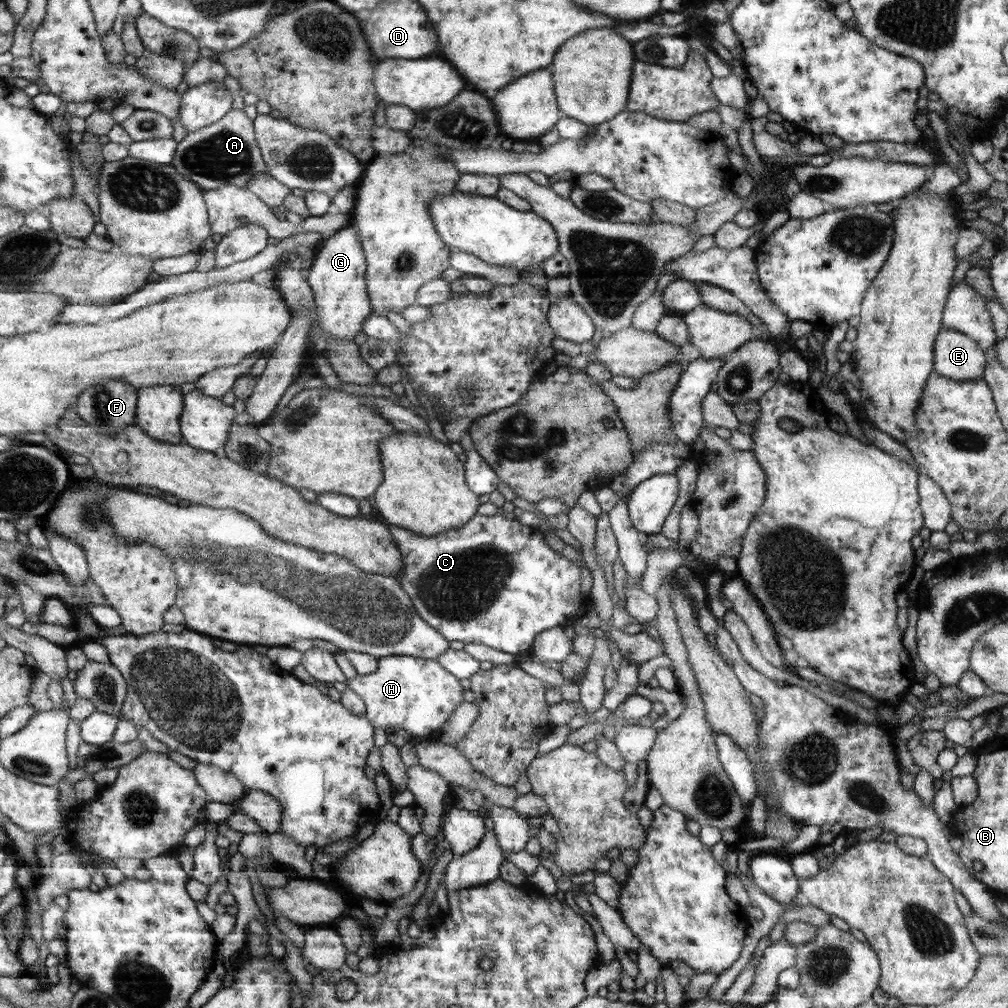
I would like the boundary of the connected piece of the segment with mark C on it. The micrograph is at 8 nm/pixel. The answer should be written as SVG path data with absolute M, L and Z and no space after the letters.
M476 514L471 518L471 521L466 525L460 527L460 529L452 529L446 531L446 533L440 533L436 537L426 537L424 535L418 535L416 532L402 529L400 527L388 525L388 530L391 530L392 538L395 538L396 544L399 546L401 553L403 554L403 570L399 574L399 583L408 596L411 598L412 604L414 604L415 610L436 630L440 631L440 634L444 635L451 643L461 646L465 643L476 642L478 644L486 644L492 648L502 650L502 652L508 652L508 654L517 655L522 653L528 653L534 645L535 638L543 633L545 630L550 630L555 626L566 627L568 622L577 620L577 612L584 606L589 606L590 598L584 596L580 590L582 590L582 578L580 578L580 568L570 562L568 558L564 558L562 554L554 552L542 532L532 532L530 526L524 526L524 523L518 522L517 518L508 518L504 515L485 516Z

